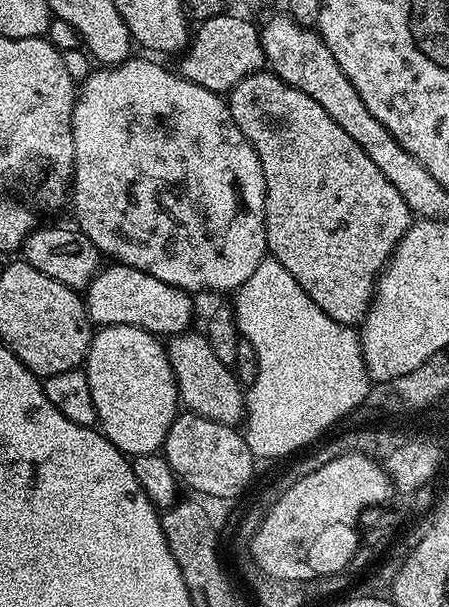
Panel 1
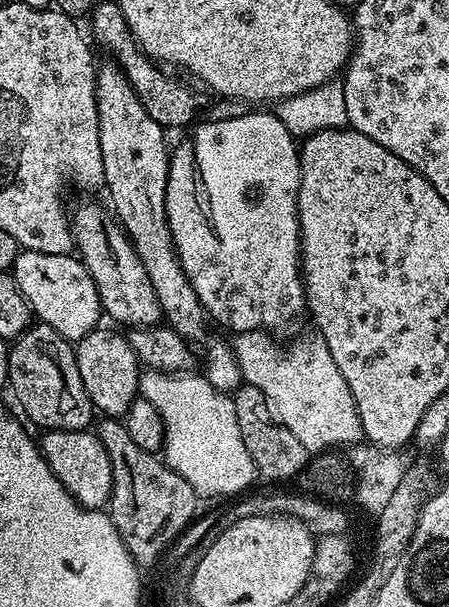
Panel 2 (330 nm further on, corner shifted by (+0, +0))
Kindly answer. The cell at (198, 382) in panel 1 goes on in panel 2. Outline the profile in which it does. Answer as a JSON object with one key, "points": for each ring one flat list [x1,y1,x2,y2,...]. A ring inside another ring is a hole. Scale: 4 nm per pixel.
{"points":[[80,204,70,216,74,248,86,270,90,270,94,286,98,286,103,315,128,328,151,328,159,325,162,313,158,294,154,294,154,285,150,282,150,274,146,274,134,246,114,219,113,213,105,205,104,208,100,204]]}

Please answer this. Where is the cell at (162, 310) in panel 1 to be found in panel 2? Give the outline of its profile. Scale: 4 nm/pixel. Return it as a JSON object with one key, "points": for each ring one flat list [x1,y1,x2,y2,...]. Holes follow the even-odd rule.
{"points":[[22,250,10,269,21,294,26,298,32,315,39,323,50,326,69,342,78,342,98,327,102,309,98,286,90,278,90,270,75,255,42,254]]}

